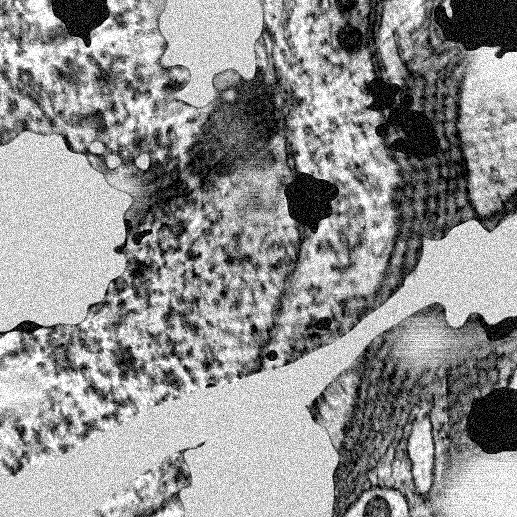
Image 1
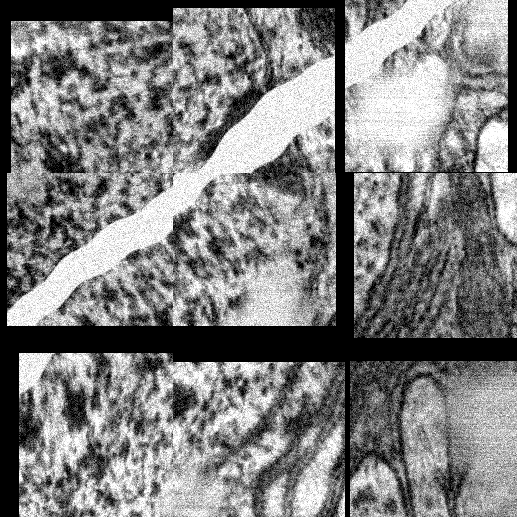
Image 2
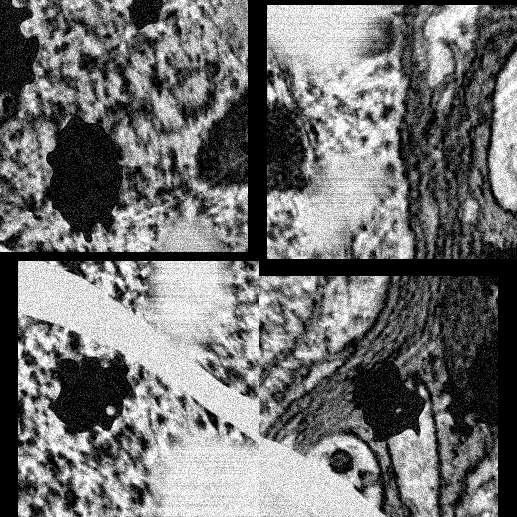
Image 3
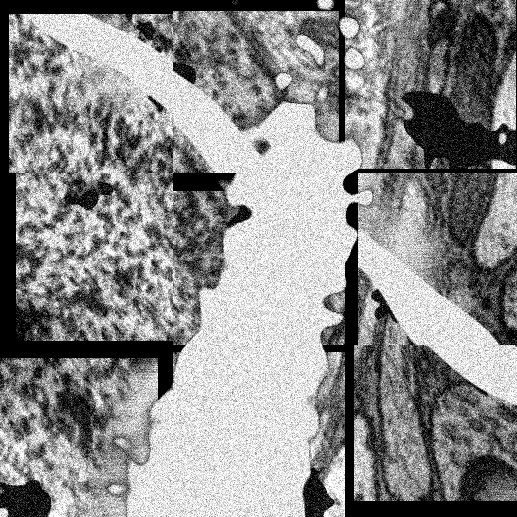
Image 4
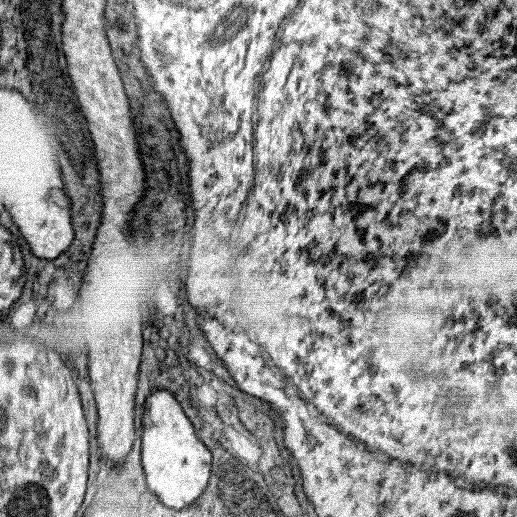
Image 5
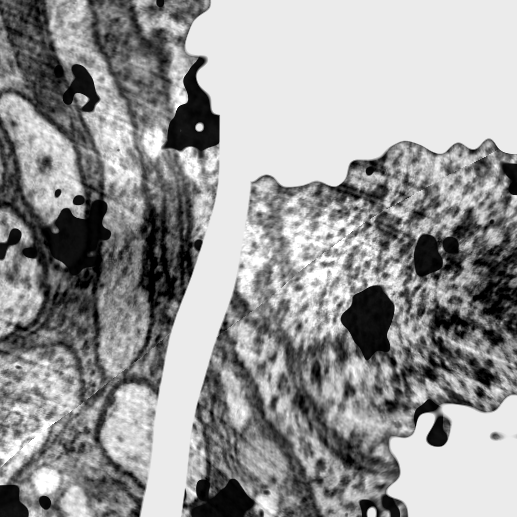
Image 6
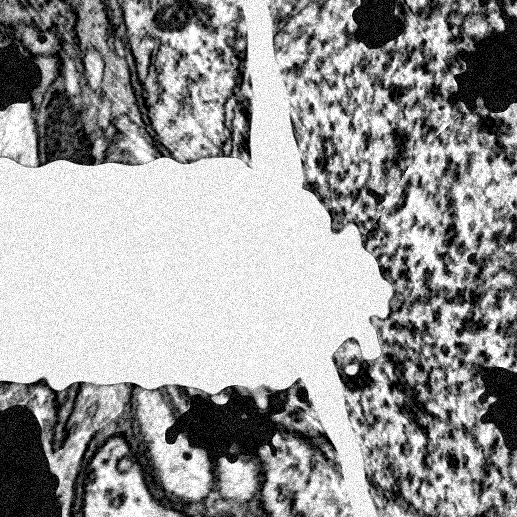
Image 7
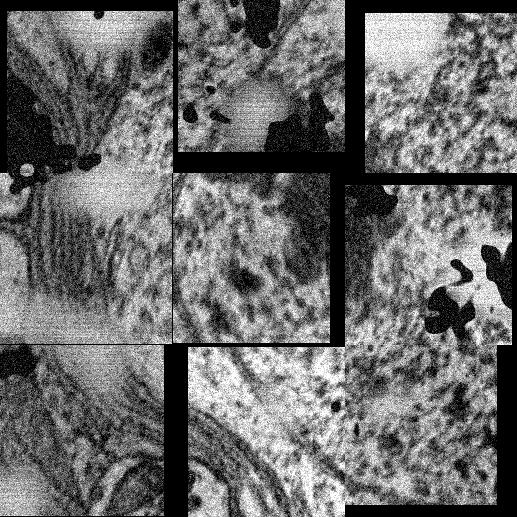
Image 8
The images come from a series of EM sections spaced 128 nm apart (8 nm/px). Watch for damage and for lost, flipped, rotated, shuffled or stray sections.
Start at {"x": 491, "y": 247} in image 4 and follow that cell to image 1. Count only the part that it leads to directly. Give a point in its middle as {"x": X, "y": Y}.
{"x": 516, "y": 118}

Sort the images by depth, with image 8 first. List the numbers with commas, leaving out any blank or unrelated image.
8, 1, 3, 2, 7, 4, 5, 6

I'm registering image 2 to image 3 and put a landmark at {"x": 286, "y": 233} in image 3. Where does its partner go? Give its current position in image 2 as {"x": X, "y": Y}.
{"x": 273, "y": 232}

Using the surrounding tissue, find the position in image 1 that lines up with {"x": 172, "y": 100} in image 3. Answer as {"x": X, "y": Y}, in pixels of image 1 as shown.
{"x": 158, "y": 109}

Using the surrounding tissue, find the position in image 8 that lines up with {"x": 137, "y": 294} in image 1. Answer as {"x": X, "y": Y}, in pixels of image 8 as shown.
{"x": 367, "y": 339}

